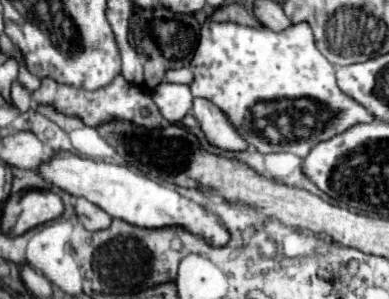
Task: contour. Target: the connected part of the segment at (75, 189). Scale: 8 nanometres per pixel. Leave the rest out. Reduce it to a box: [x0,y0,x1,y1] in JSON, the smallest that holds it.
[36,153,230,245]

